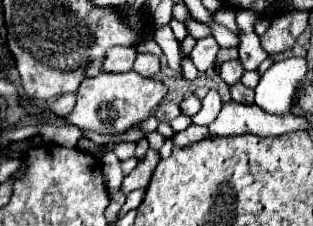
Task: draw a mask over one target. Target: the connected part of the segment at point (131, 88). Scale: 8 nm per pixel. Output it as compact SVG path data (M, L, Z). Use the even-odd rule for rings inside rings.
M137 53L137 61L133 69L137 73L135 71L129 71L129 73L103 71L101 75L93 79L85 79L77 91L77 105L67 119L85 131L93 131L99 135L119 135L119 133L125 133L131 125L153 115L157 105L167 95L167 87L161 81L147 79L161 73L159 57L151 53Z

